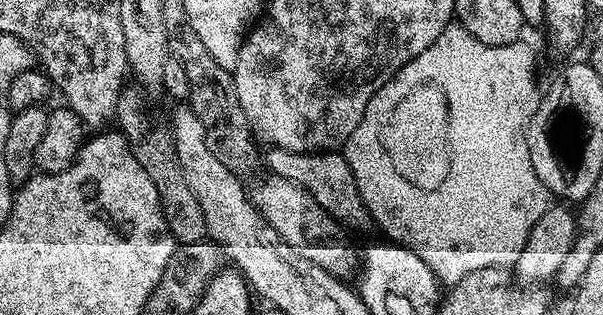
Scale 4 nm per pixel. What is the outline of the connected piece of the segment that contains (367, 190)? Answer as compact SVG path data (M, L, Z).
M457 21L448 23L447 27L441 33L441 37L437 37L437 41L433 45L429 45L429 49L425 49L425 53L421 53L417 57L410 59L408 63L399 70L389 82L386 83L380 91L374 95L369 101L369 105L365 105L365 113L361 117L361 121L357 125L357 129L353 129L353 133L349 133L347 142L343 144L341 153L345 157L345 161L349 165L349 169L353 169L353 181L357 181L357 189L361 193L361 201L367 207L367 212L371 214L374 226L380 227L384 231L386 238L390 242L407 247L413 253L417 253L417 257L421 257L421 261L425 261L425 265L429 265L429 269L433 269L436 280L440 284L453 285L457 281L461 281L463 277L469 277L469 273L477 273L477 269L489 269L490 267L511 267L517 261L517 257L521 257L521 249L525 249L525 241L529 241L529 233L533 229L533 225L537 225L537 221L541 217L541 213L545 213L549 206L549 192L547 186L541 181L541 177L537 177L537 169L533 169L533 161L531 160L531 150L527 147L525 138L525 128L535 117L535 112L539 109L541 102L541 87L535 84L535 51L526 41L510 43L508 47L494 47L493 45L481 45L481 41L477 41L477 37L470 35L463 26Z

